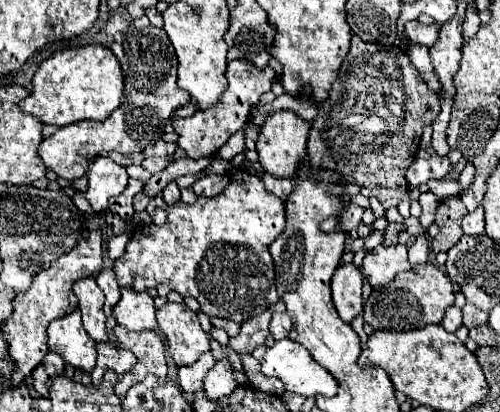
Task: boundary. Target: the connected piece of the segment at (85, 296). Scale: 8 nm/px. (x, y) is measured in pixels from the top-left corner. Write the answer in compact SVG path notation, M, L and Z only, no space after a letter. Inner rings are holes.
M94 276L80 278L74 282L72 292L78 298L78 308L82 312L84 328L96 342L108 342L106 334L106 316L102 312L102 290L96 284Z

